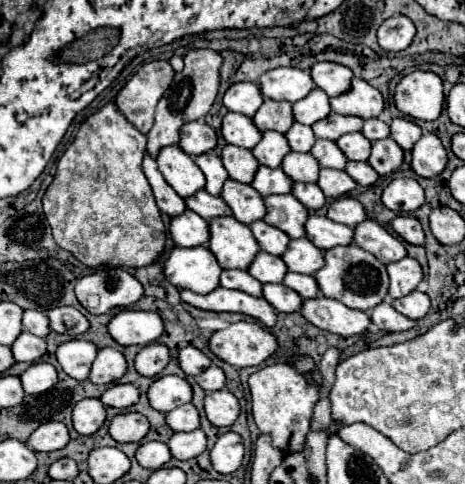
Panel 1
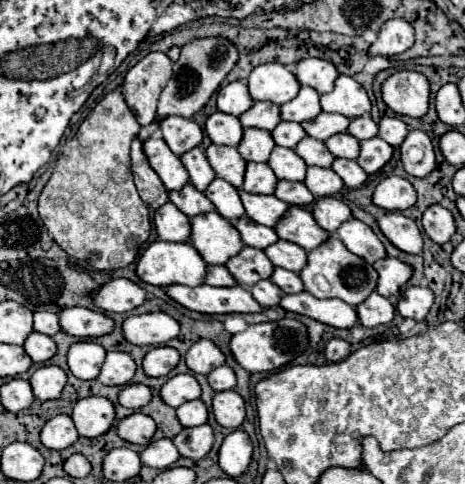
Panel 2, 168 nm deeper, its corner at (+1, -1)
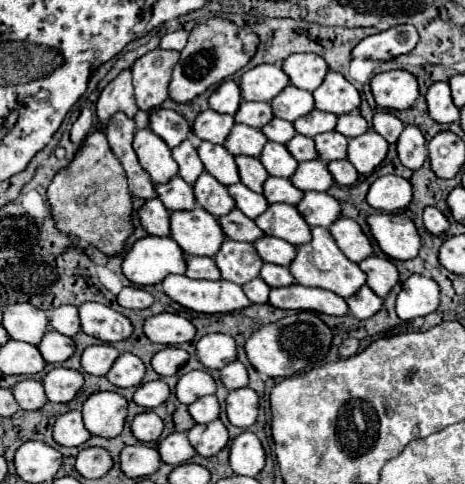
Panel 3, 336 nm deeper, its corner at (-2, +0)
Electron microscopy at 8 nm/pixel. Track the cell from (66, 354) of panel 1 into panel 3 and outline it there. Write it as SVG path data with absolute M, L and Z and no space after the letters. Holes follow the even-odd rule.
M106 343L90 345L82 351L80 363L82 363L82 369L90 375L106 375L118 355L120 355L120 351L116 351L114 347L106 345Z

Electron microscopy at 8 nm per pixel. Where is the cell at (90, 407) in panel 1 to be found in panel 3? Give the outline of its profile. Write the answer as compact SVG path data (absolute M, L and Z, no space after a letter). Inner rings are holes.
M104 391L94 393L84 401L82 407L84 427L98 437L112 439L120 435L126 421L126 399L118 393Z

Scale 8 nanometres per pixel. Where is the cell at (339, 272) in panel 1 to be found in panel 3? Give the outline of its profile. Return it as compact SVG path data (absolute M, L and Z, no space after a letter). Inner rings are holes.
M312 227L312 235L314 239L306 245L298 247L298 255L290 265L290 271L296 279L296 283L304 285L304 287L320 287L326 291L332 291L344 299L352 297L362 285L366 285L366 273L352 261L348 261L348 257L338 249L332 233L324 227Z

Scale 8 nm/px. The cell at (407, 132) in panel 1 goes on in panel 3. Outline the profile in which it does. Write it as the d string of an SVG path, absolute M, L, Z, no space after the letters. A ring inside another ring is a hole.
M374 113L374 131L380 133L388 143L396 143L404 131L404 123L392 113Z

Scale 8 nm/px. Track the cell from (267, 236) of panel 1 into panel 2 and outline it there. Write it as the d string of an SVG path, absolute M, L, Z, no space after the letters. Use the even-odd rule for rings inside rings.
M247 216L237 218L237 220L233 222L233 226L235 226L237 232L241 234L243 244L253 246L253 248L261 248L261 250L265 250L269 244L275 244L275 242L279 240L277 234L273 232L273 228L255 224L255 222L253 222L251 218L247 218Z

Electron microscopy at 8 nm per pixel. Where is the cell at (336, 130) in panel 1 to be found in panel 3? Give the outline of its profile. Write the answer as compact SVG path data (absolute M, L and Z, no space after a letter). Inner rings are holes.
M314 109L312 113L308 113L306 117L300 117L294 121L294 127L300 135L306 135L306 137L316 137L320 133L326 133L326 131L334 131L338 123L338 117L334 113L326 113L326 111L318 111Z

